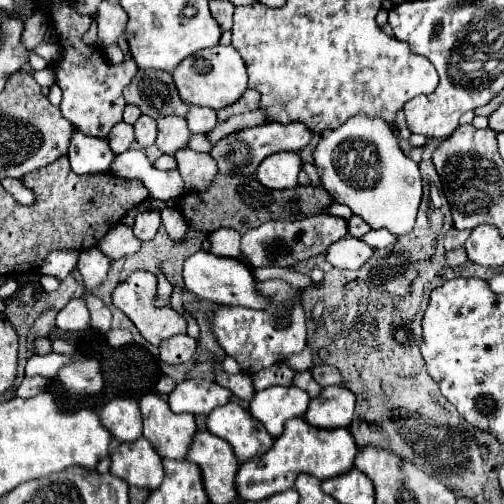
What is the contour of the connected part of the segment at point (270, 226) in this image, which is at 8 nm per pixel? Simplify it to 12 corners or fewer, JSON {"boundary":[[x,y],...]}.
{"boundary":[[332,214],[268,222],[242,236],[242,262],[290,268],[348,234]]}

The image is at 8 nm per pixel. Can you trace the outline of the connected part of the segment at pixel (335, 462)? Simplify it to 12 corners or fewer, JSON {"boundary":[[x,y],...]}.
{"boundary":[[288,420],[268,452],[240,466],[242,500],[354,468],[348,428]]}

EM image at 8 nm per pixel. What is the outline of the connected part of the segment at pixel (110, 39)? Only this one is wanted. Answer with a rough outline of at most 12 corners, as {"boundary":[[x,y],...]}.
{"boundary":[[100,2],[96,44],[118,44],[128,18],[122,6]]}

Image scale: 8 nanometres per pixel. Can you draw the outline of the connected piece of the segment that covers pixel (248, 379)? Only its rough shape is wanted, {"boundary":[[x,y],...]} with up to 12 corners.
{"boundary":[[216,370],[216,382],[240,400],[256,394],[252,376]]}

